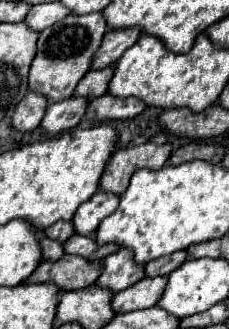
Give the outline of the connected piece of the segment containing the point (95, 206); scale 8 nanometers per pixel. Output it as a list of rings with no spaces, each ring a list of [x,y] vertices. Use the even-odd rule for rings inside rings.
[[[97,190],[95,196],[87,202],[83,202],[75,216],[73,216],[73,226],[75,226],[75,234],[83,234],[83,236],[91,236],[99,222],[103,218],[107,218],[109,214],[113,214],[119,206],[119,196],[115,194],[109,194],[109,192],[103,192],[103,190]]]

